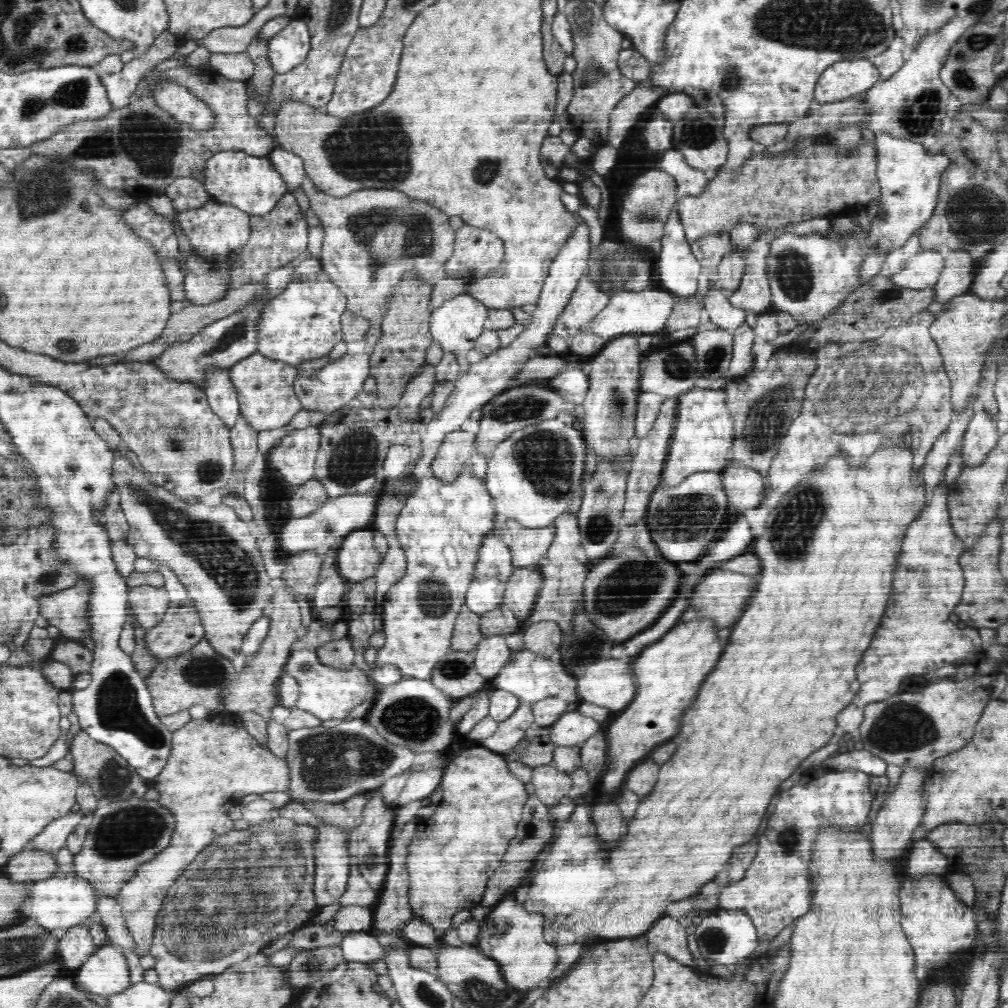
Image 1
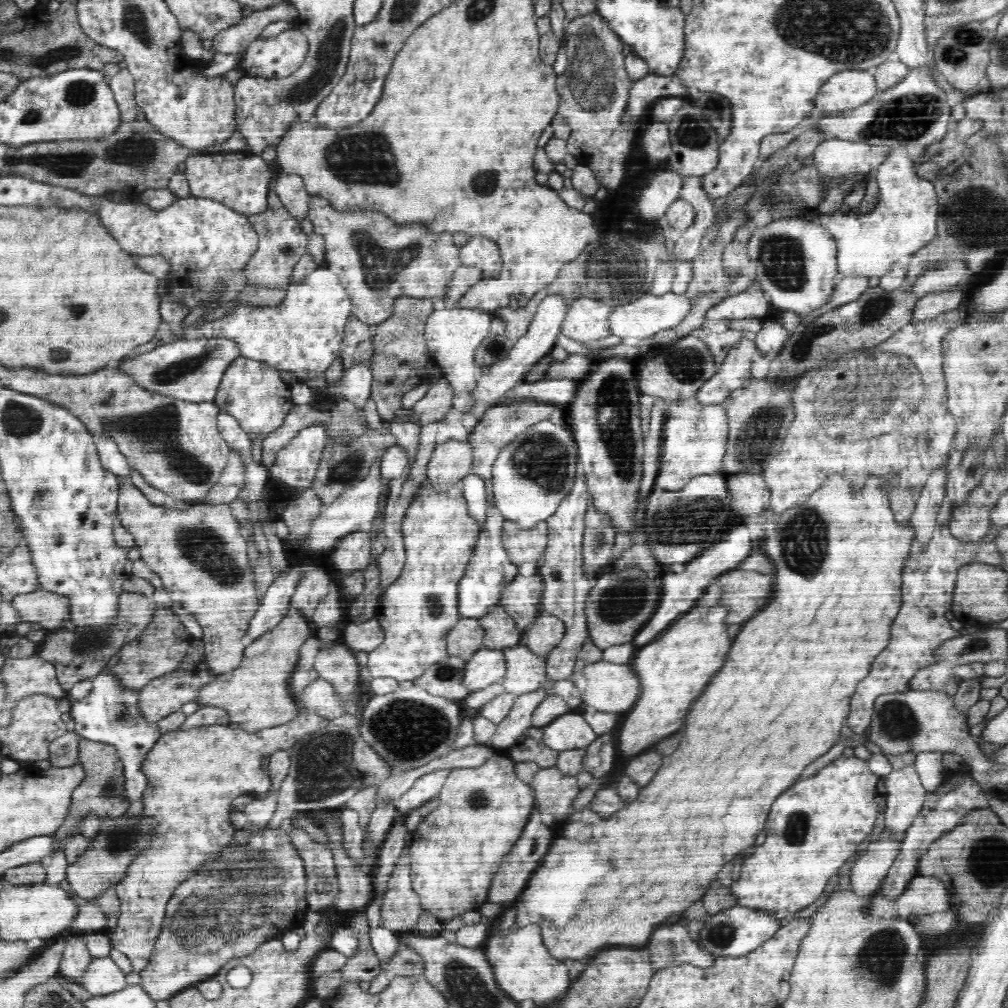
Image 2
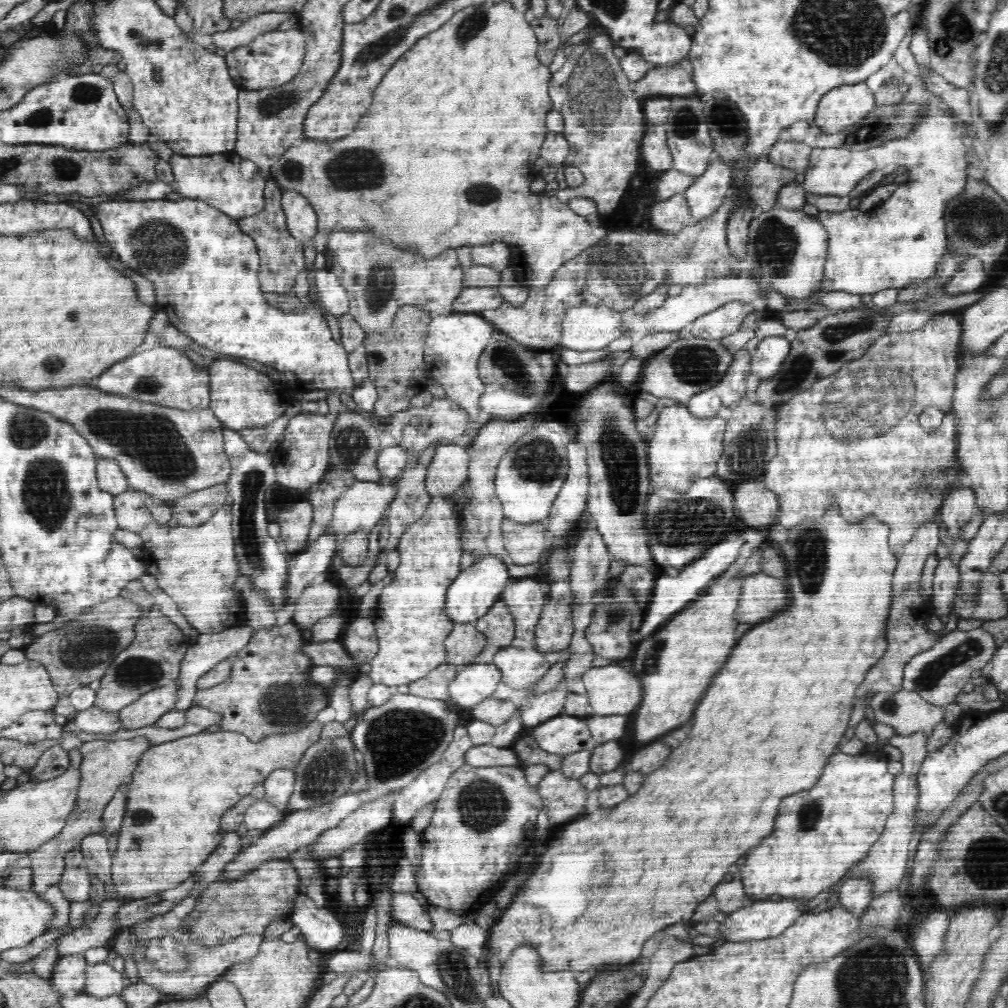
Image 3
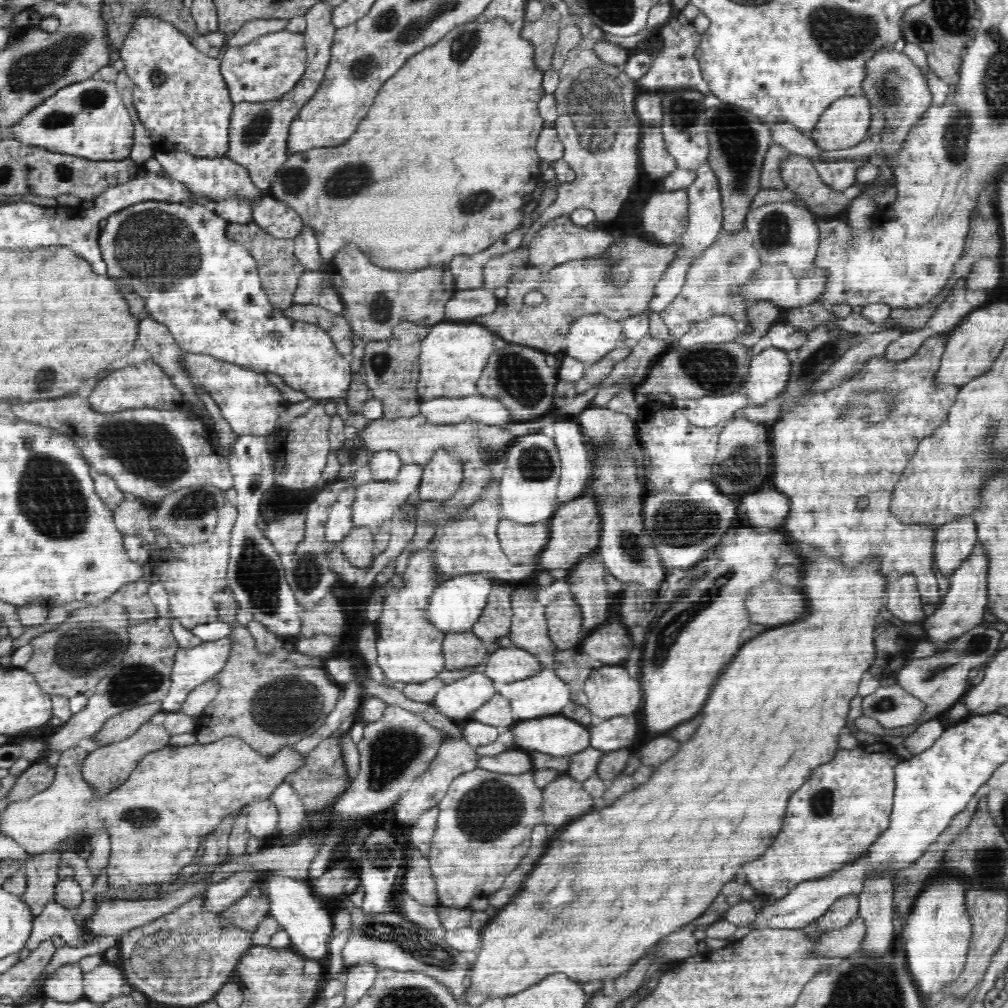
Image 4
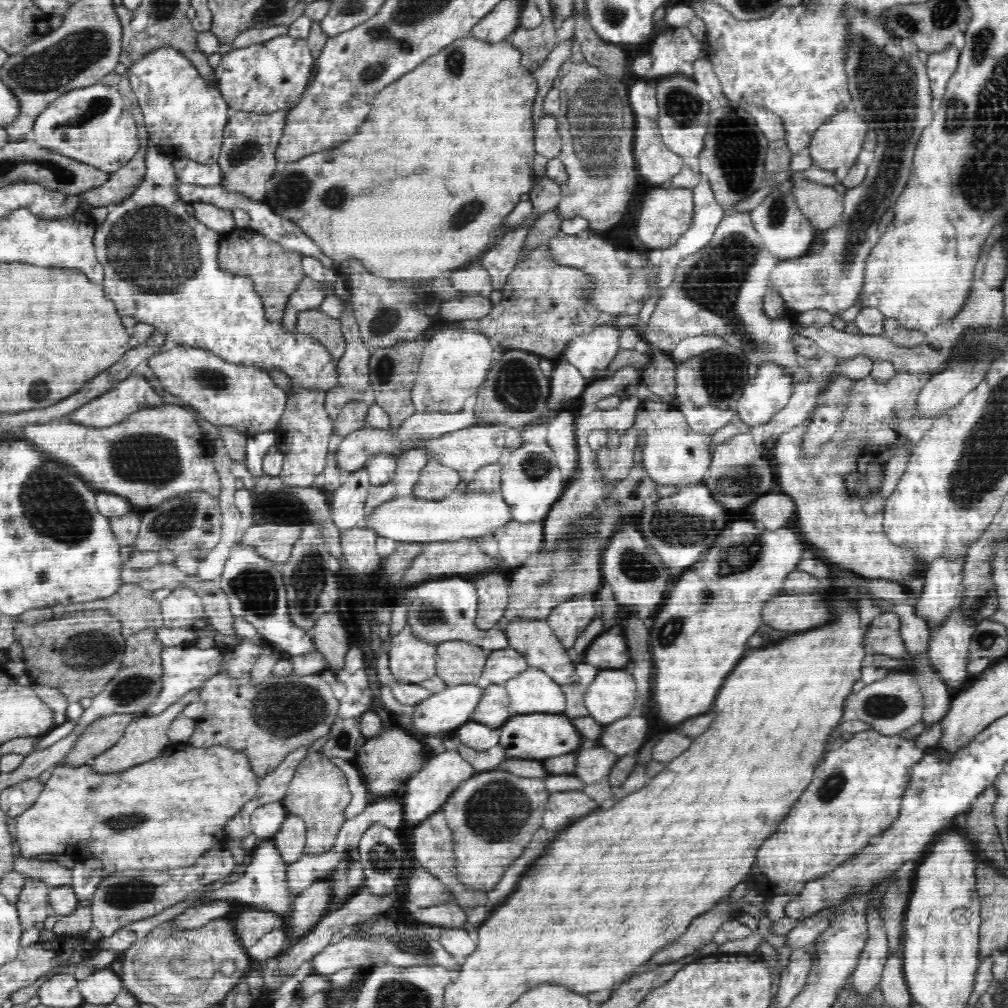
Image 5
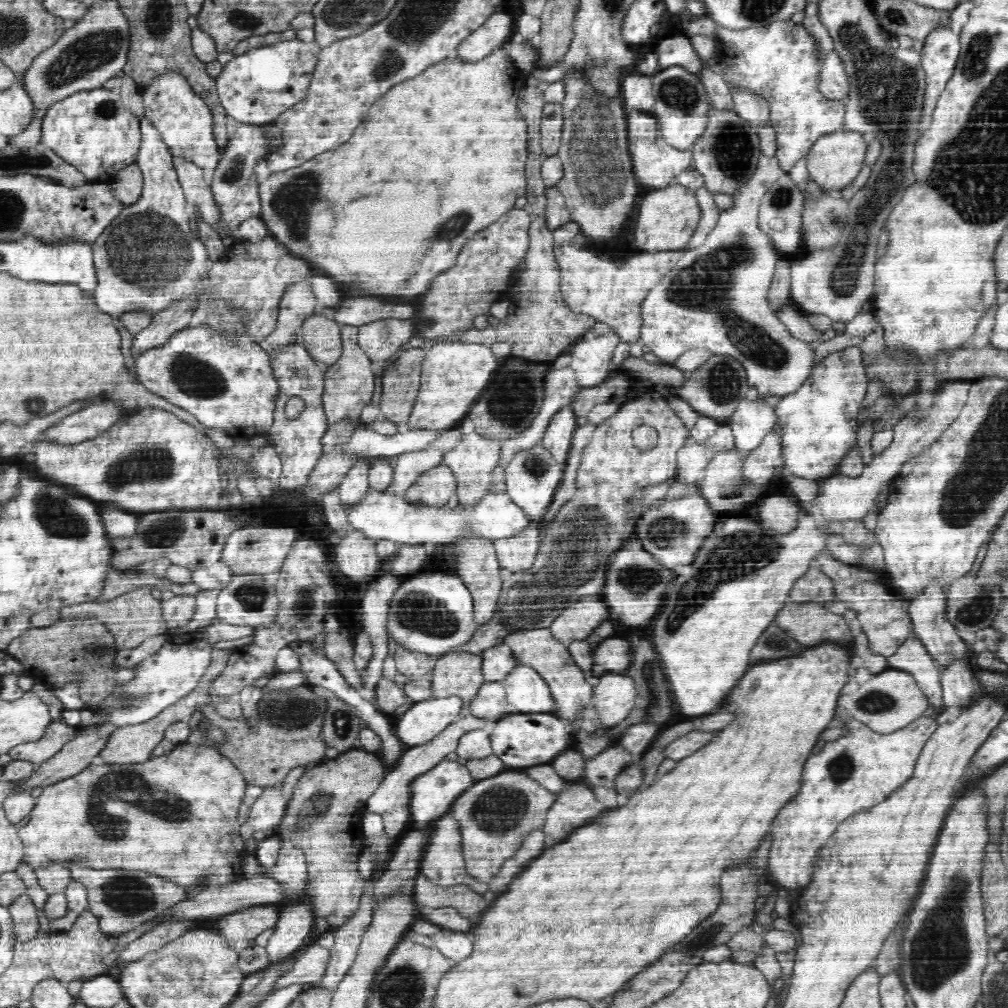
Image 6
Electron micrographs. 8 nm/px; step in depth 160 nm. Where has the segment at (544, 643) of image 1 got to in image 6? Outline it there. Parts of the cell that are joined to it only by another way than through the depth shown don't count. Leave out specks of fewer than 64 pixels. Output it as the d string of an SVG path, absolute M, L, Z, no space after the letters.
M586 596L562 611L550 626L551 634L563 645L585 640L594 630L608 621L608 606L596 598Z

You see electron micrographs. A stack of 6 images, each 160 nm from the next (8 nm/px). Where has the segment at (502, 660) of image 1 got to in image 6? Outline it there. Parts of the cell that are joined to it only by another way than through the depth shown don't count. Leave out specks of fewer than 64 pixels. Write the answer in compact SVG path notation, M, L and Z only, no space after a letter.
M448 696L448 698L430 698L415 702L403 714L396 724L394 729L397 738L406 746L414 747L430 742L443 732L443 730L450 726L453 722L460 720L464 716L463 704L459 696Z

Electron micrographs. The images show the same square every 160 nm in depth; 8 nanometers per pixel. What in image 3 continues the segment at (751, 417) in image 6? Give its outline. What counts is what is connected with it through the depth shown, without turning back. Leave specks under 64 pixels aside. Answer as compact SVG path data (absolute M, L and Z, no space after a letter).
M766 336L760 339L754 355L751 356L751 373L761 382L772 378L780 370L790 350L791 342L784 336Z

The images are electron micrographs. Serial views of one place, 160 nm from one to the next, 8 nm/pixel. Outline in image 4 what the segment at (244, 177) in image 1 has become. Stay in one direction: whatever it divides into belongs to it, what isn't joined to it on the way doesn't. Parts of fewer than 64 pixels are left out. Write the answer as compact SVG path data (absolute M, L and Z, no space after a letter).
M154 151L153 158L160 163L170 178L184 184L190 195L196 199L208 199L212 202L216 214L230 223L242 224L252 220L254 202L260 202L268 195L251 180L247 168L236 164L226 156L198 157L186 152Z

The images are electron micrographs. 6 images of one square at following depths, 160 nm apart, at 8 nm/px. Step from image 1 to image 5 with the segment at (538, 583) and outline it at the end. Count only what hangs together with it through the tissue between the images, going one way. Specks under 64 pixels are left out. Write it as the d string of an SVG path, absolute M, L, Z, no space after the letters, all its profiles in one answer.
M514 618L504 630L509 646L524 655L528 667L540 668L552 681L556 681L563 688L570 684L579 684L580 678L576 675L576 661L569 656L560 640L554 635L546 619Z

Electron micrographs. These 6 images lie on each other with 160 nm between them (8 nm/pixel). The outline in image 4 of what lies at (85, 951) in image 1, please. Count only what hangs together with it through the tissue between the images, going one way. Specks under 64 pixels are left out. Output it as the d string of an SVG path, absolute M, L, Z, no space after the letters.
M79 963L64 964L44 981L46 998L58 1002L74 1002L84 998L83 973Z

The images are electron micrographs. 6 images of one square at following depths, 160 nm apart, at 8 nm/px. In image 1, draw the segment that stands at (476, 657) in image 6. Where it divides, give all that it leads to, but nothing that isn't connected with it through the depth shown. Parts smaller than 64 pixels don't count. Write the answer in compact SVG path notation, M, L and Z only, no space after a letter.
M464 604L451 639L451 650L474 651L482 640L481 614L470 612Z

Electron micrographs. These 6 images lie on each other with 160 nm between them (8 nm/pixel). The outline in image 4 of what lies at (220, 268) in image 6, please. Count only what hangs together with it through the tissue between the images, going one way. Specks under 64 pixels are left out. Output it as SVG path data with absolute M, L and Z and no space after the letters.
M254 220L242 224L229 223L227 227L228 236L232 236L232 240L244 240L244 244L252 248L252 257L257 263L263 291L267 294L273 308L281 313L284 309L290 308L294 304L293 294L297 289L300 276L306 271L302 263L296 259L294 239L276 238L266 230L262 230Z

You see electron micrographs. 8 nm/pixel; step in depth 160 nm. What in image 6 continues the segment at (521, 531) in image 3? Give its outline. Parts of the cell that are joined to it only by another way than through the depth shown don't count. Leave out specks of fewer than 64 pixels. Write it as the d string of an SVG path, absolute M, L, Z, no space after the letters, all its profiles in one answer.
M531 521L520 534L493 541L500 568L505 574L520 572L534 564L541 543L541 533L538 524Z

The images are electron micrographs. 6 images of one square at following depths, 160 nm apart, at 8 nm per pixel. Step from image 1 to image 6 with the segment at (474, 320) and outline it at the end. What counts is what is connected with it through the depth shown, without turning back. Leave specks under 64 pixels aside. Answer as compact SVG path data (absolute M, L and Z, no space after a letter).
M440 340L436 344L433 344L430 349L426 351L426 356L422 362L421 366L421 384L418 390L418 396L416 396L416 403L413 406L413 410L410 414L409 422L406 425L410 430L416 430L419 428L420 430L445 430L450 426L451 428L456 427L459 423L467 416L467 414L471 411L471 407L477 402L478 398L484 394L484 390L486 390L486 386L488 386L488 382L492 378L492 374L499 366L499 362L496 361L496 357L494 353L491 351L491 347L488 345L480 344L476 341L444 341Z

